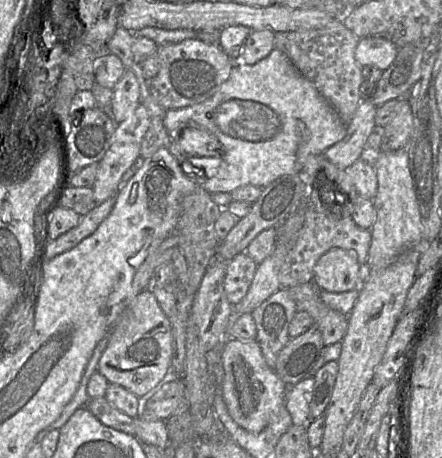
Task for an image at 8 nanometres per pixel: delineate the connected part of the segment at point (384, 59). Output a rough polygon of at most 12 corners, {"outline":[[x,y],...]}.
{"outline":[[384,36],[359,39],[355,59],[385,71],[399,47]]}

